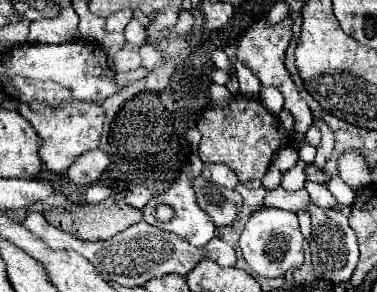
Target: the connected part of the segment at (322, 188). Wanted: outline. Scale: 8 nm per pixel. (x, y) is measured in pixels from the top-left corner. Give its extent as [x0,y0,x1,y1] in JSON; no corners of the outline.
[305,182,351,217]

